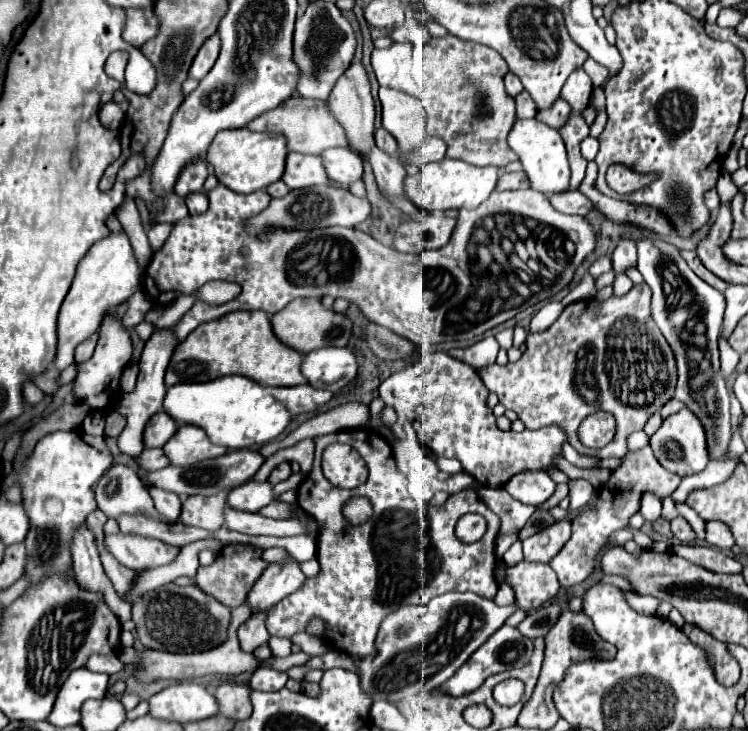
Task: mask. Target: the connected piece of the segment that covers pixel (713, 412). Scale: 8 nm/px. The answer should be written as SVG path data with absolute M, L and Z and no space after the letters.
M652 238L636 242L638 270L652 288L652 318L674 350L678 364L676 398L682 400L704 424L710 460L726 454L730 434L730 396L718 360L718 336L724 318L724 294L700 280L674 244L654 244Z

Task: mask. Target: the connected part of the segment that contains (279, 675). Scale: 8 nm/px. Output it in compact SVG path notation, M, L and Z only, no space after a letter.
M258 668L258 670L252 674L250 688L252 688L252 690L262 690L262 692L280 690L280 688L284 688L286 680L288 680L288 674L286 674L286 672L268 670L268 668Z

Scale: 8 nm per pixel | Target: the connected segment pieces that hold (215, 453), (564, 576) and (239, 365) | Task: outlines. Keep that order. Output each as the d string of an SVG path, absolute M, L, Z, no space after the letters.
M180 424L178 434L174 434L166 444L164 452L170 458L170 464L192 464L208 458L218 458L228 452L224 446L210 442L206 432L194 424Z
M646 446L646 448L638 450L638 452L628 452L626 454L626 464L616 468L612 476L618 476L618 481L608 480L606 482L607 486L602 486L602 490L600 490L600 506L596 510L582 512L578 516L578 520L574 522L574 532L572 532L570 540L550 560L550 566L556 572L558 582L562 586L574 586L574 584L580 584L582 580L588 578L588 574L598 566L598 554L604 548L608 536L614 530L624 528L628 524L628 518L634 512L638 512L640 496L644 492L652 492L658 498L664 498L664 496L670 496L680 484L680 476L676 476L676 474L668 472L664 466L660 466L660 462L656 460L650 446Z
M230 312L200 324L180 346L176 346L166 370L166 386L178 382L210 382L228 374L252 378L262 386L298 386L308 382L300 372L302 360L304 354L276 338L266 312Z

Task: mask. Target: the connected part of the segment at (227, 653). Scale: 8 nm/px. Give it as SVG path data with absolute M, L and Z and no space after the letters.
M247 604L234 608L232 610L230 630L228 630L228 642L224 642L224 644L216 646L216 650L208 650L208 652L204 652L204 654L170 654L170 652L158 652L158 650L144 650L144 652L138 652L138 650L134 650L134 648L120 648L118 658L120 658L122 662L126 662L126 664L136 664L136 662L140 662L136 674L138 674L138 678L140 678L142 682L170 680L170 678L172 678L172 680L182 680L182 678L184 678L184 680L192 680L192 678L200 678L200 676L206 676L206 674L240 674L240 672L246 672L246 670L256 670L256 668L260 666L260 660L256 660L254 654L242 652L242 650L240 650L240 644L238 644L238 638L236 638L236 630L238 630L239 626L243 624L250 615L250 607Z

